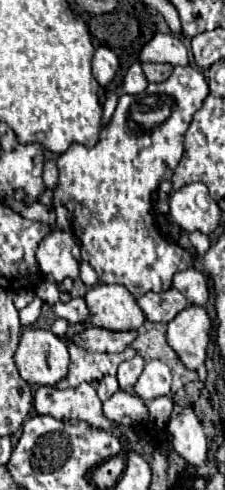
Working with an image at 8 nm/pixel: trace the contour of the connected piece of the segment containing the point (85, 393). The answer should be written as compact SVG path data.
M87 382L67 390L57 390L53 386L39 386L33 404L37 414L51 416L57 420L63 418L85 420L99 429L119 426L103 416L103 404L97 396L97 390Z

